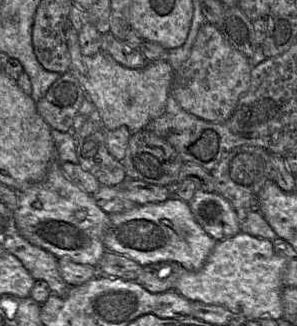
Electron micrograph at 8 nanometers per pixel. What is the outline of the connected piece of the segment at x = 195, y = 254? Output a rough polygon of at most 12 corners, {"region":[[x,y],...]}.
{"region":[[187,202],[110,214],[106,251],[200,270],[217,241]]}

